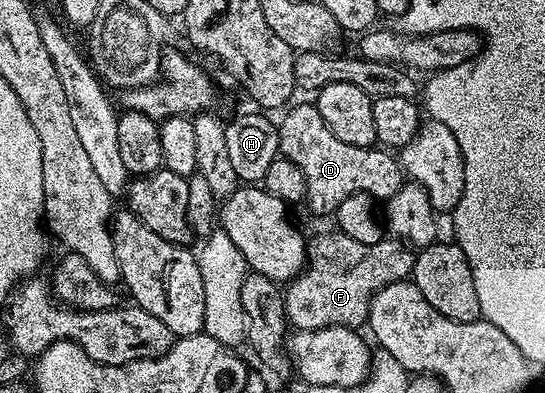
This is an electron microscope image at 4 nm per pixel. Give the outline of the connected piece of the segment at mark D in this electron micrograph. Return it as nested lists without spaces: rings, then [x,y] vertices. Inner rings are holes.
[[[317,104],[298,105],[295,109],[285,110],[286,118],[277,122],[278,127],[278,151],[281,156],[288,158],[296,167],[300,167],[306,184],[305,204],[310,204],[314,213],[337,214],[340,203],[348,199],[353,193],[366,193],[375,199],[385,199],[396,193],[404,184],[404,170],[399,158],[393,152],[382,147],[352,147],[352,143],[344,143],[328,131],[328,123],[320,119],[320,111]]]

